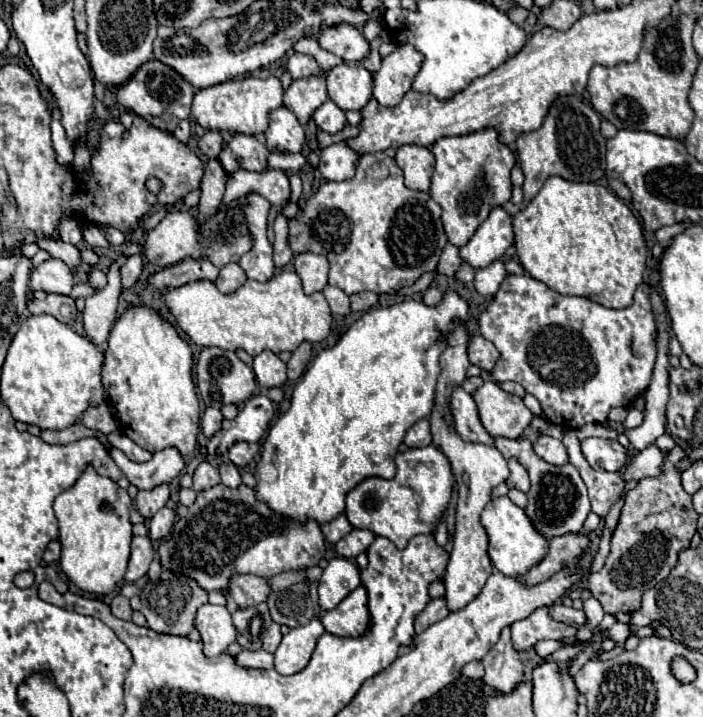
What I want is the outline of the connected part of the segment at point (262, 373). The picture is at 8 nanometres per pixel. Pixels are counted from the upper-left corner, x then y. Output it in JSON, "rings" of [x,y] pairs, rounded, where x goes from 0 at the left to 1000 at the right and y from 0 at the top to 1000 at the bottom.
{"rings":[[[373,490],[370,495],[364,495],[358,515],[370,540],[401,540],[407,531],[407,506],[398,503],[387,490]]]}

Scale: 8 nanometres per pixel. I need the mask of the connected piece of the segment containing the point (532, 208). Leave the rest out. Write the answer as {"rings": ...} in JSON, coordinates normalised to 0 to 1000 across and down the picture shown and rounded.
{"rings":[[[782,247],[765,272],[737,300],[728,303],[728,314],[734,356],[754,386],[777,395],[782,403],[799,411],[834,414],[859,428],[888,431],[899,423],[899,411],[913,395],[922,347],[908,305],[899,300],[893,286],[865,261]]]}

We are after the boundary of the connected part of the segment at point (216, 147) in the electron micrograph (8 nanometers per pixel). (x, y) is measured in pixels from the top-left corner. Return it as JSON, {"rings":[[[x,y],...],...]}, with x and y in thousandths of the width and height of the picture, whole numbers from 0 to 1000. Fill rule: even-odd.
{"rings":[[[293,183],[284,194],[282,194],[282,208],[293,216],[293,219],[310,219],[313,208],[316,208],[316,188],[310,183]]]}

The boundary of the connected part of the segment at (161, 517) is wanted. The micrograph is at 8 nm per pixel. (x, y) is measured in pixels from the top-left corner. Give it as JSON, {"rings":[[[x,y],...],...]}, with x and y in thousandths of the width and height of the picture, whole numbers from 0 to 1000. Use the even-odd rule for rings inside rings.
{"rings":[[[230,707],[230,710],[211,727],[213,752],[216,752],[216,755],[233,752],[233,749],[242,743],[242,738],[245,738],[248,724],[250,724],[250,713],[248,713],[248,710],[239,710],[239,707]]]}

